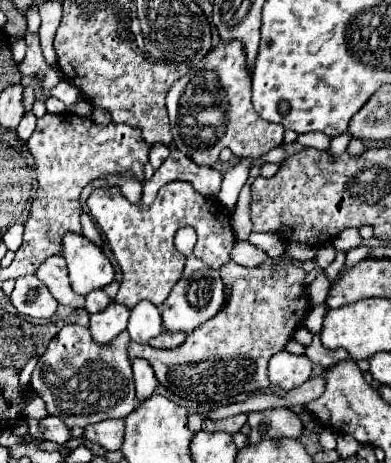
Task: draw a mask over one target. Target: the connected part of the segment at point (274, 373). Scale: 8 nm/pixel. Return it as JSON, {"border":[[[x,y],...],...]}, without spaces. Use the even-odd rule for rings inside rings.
{"border":[[[280,351],[272,355],[268,363],[268,377],[270,377],[270,383],[282,387],[284,391],[290,391],[306,383],[312,375],[312,369],[314,369],[314,363],[306,355]]]}

